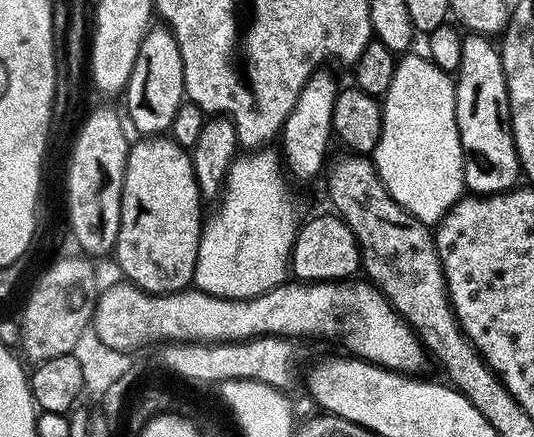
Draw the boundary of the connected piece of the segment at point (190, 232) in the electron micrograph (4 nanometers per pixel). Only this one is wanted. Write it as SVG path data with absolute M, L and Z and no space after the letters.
M144 137L139 140L140 144L133 146L128 152L128 168L126 169L126 181L124 182L124 192L122 193L122 229L120 230L119 241L116 242L114 259L120 262L120 271L125 280L134 287L140 287L151 295L178 295L182 291L189 290L193 286L196 278L196 266L198 265L198 249L200 248L200 238L204 236L206 218L204 219L205 200L200 194L200 185L196 176L192 156L185 148L181 147L175 139L171 137Z

